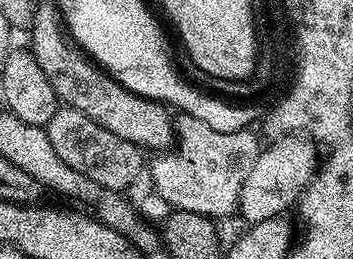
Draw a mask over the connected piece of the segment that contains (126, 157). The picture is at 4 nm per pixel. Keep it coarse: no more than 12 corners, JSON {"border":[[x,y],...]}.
{"border":[[61,107],[46,127],[66,167],[128,191],[146,157],[82,111]]}

